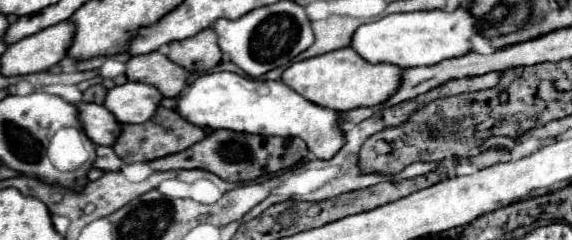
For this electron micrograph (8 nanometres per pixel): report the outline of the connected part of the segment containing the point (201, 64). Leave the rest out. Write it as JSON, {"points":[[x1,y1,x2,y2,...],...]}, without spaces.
{"points":[[205,28,191,38,171,42,167,46,167,56,189,72,207,72,221,62,217,34,211,28]]}

